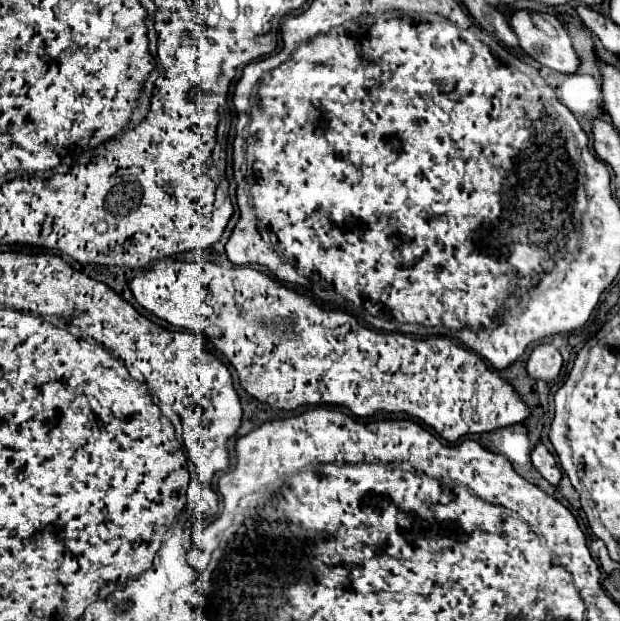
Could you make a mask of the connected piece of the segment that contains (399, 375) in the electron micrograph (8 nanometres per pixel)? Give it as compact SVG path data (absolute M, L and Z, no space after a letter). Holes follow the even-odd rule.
M160 262L154 268L150 268L148 272L142 272L140 276L136 276L130 282L130 288L132 288L132 294L136 296L138 304L144 306L146 310L150 310L152 314L156 314L158 318L166 320L168 324L172 324L178 330L188 330L188 332L202 334L236 368L236 372L240 376L240 386L250 396L254 396L260 402L266 402L272 408L294 410L294 408L298 408L302 404L328 404L328 406L344 406L344 408L348 408L356 416L372 416L372 414L382 412L382 410L390 412L390 414L406 412L412 418L416 418L416 420L428 424L430 428L434 428L448 442L456 442L464 434L480 434L480 432L490 432L490 430L504 428L504 426L510 426L510 424L518 424L518 422L522 422L530 414L528 406L516 396L514 388L506 380L502 380L492 368L488 368L484 358L478 356L476 352L466 350L466 348L458 346L456 342L452 342L448 338L428 338L428 340L422 340L422 338L414 338L414 336L406 336L406 334L398 334L398 332L396 334L378 334L378 332L374 332L370 328L362 328L356 322L356 318L352 318L350 314L344 314L340 310L330 310L328 312L328 310L320 308L312 298L308 298L304 294L298 294L298 292L286 288L284 284L280 284L278 280L270 278L268 274L258 272L254 268L248 268L248 266L242 266L242 268L222 268L222 266L216 266L216 264L210 264L210 262ZM342 326L346 326L346 332L338 332Z

